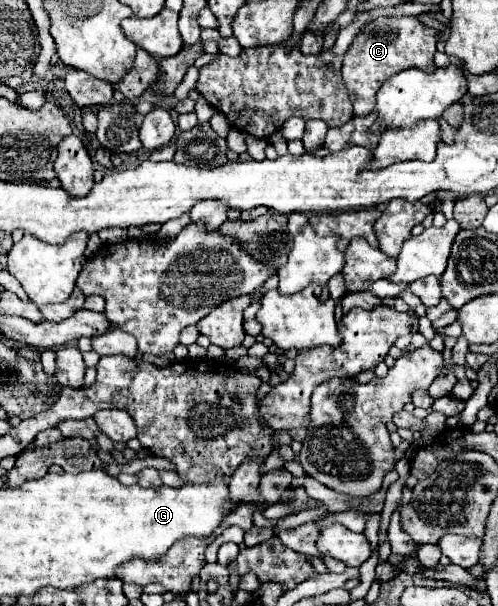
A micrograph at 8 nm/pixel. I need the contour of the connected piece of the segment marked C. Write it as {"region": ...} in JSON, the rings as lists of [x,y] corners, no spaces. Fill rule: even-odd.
{"region":[[[379,17],[367,23],[347,49],[341,69],[343,83],[353,103],[353,113],[361,117],[373,113],[375,95],[383,85],[383,81],[387,81],[391,75],[411,67],[419,67],[429,73],[435,71],[437,69],[433,63],[435,45],[437,45],[437,31],[423,25],[419,17]]]}

